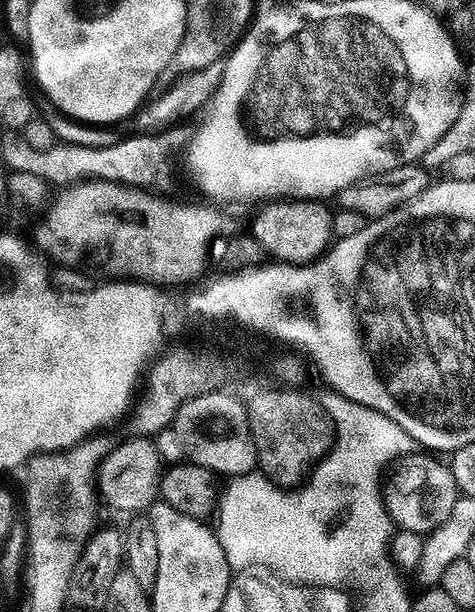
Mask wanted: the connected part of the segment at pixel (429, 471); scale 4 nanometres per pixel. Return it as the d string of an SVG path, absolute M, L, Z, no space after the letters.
M429 452L409 453L402 453L388 467L383 478L383 501L394 527L425 536L449 517L457 503L459 491L452 469L437 459L440 457Z

